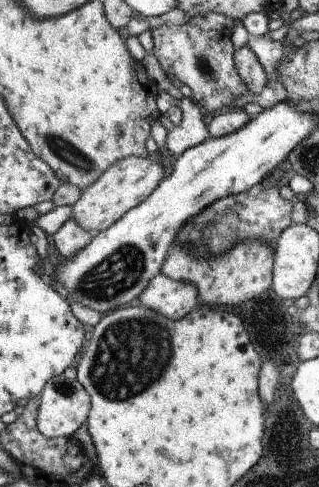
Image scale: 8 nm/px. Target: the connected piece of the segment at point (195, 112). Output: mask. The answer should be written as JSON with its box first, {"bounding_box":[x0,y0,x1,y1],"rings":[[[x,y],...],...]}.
{"bounding_box":[165,97,209,158],"rings":[[[184,97],[179,109],[183,114],[181,121],[175,125],[174,129],[168,131],[165,140],[167,151],[174,158],[182,155],[190,147],[203,143],[209,137],[200,105],[192,98]]]}

